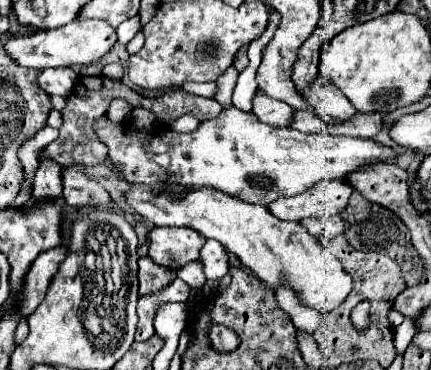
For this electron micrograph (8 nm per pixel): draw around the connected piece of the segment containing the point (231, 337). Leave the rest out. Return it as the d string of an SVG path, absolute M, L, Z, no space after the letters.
M217 324L211 330L211 346L213 350L219 350L219 352L233 352L239 346L239 336L235 330Z

